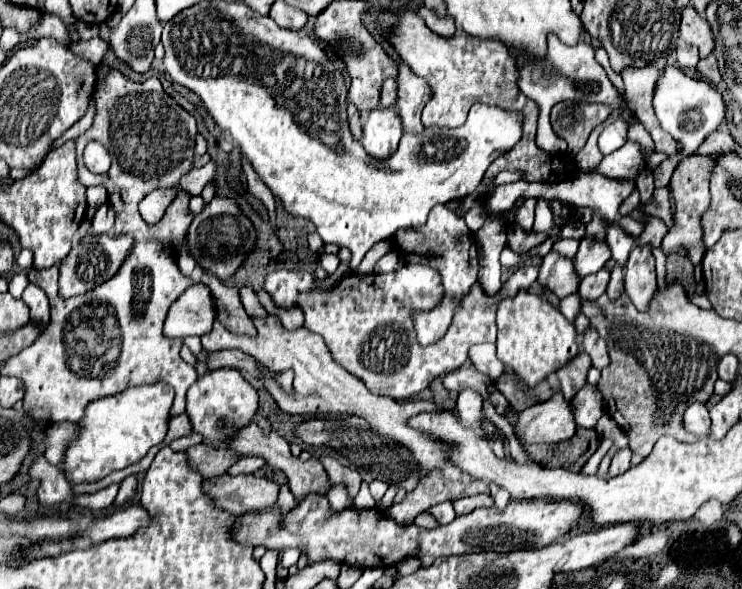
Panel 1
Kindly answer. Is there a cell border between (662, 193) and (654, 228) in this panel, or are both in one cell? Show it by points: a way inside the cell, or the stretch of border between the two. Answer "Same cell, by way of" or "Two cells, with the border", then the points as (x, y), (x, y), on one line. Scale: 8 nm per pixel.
Two cells, with the border (640, 207), (642, 213), (663, 220), (665, 225), (669, 227)

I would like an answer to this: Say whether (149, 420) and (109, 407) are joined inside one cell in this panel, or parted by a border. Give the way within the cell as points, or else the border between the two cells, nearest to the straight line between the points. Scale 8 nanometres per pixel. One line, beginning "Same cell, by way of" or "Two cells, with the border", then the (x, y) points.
Same cell, by way of (130, 415)

